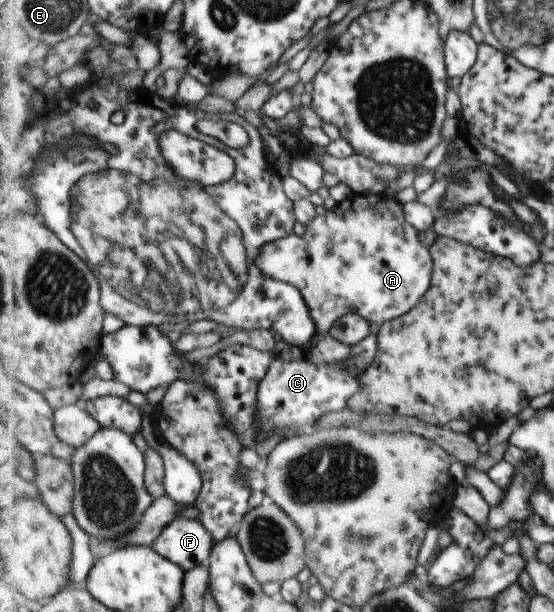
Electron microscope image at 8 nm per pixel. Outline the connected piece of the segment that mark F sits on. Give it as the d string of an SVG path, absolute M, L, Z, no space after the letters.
M183 517L169 524L152 544L156 551L178 563L186 573L208 563L214 545L215 538L200 519Z

